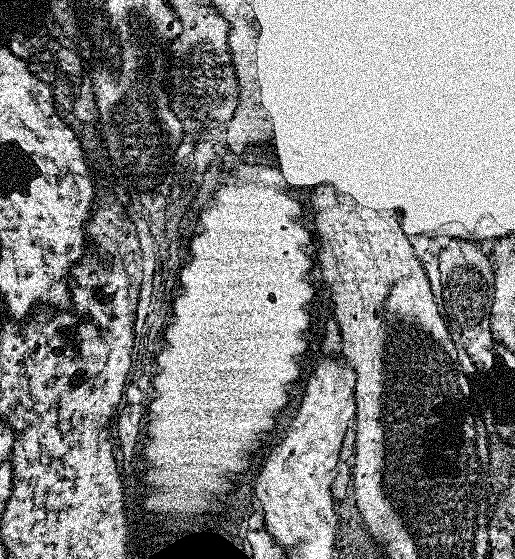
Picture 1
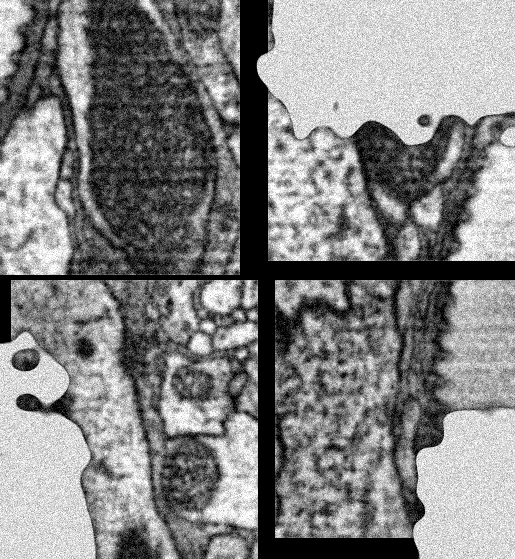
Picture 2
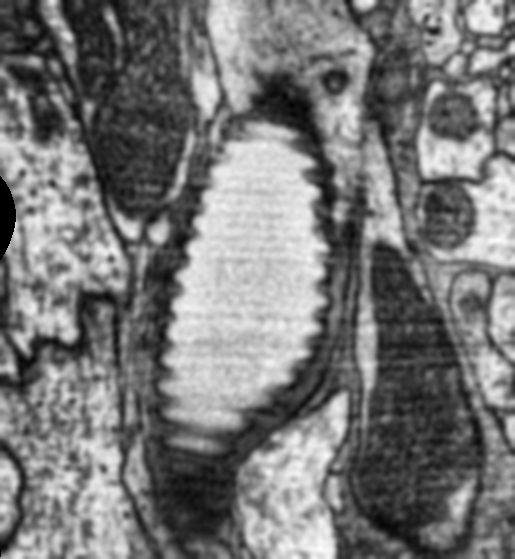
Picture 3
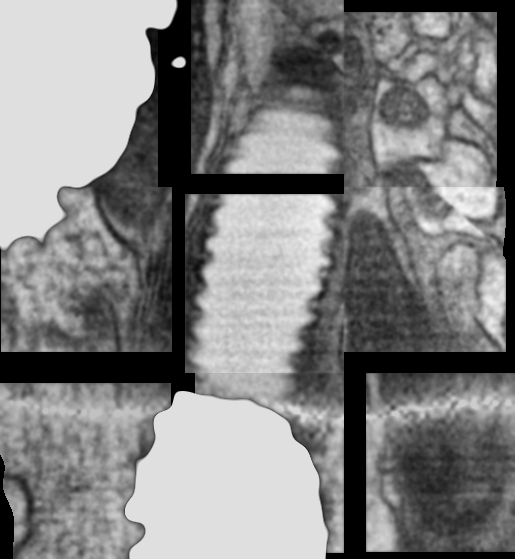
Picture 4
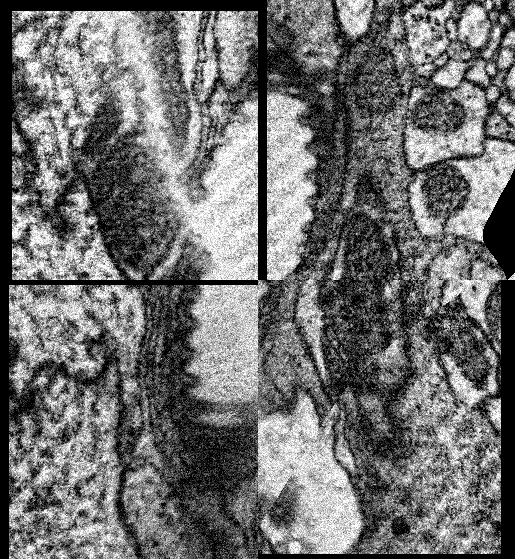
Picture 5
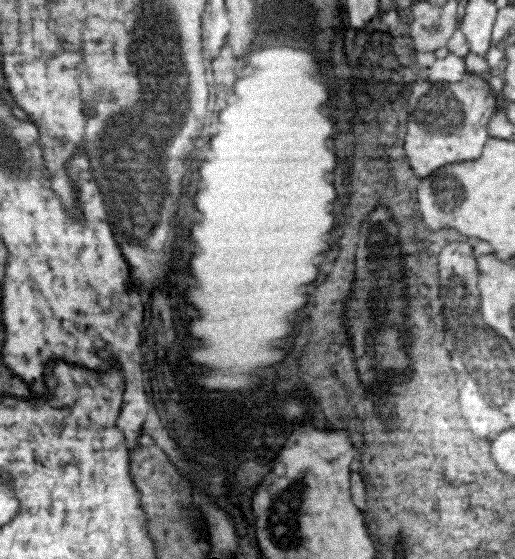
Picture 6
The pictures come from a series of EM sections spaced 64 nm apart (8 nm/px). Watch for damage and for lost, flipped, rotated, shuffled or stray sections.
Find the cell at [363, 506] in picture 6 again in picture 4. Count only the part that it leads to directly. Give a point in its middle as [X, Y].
[389, 493]

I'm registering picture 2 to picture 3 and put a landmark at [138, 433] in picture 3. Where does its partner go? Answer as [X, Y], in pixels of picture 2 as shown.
[415, 415]

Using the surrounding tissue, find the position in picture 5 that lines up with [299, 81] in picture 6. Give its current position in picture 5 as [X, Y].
[291, 98]

